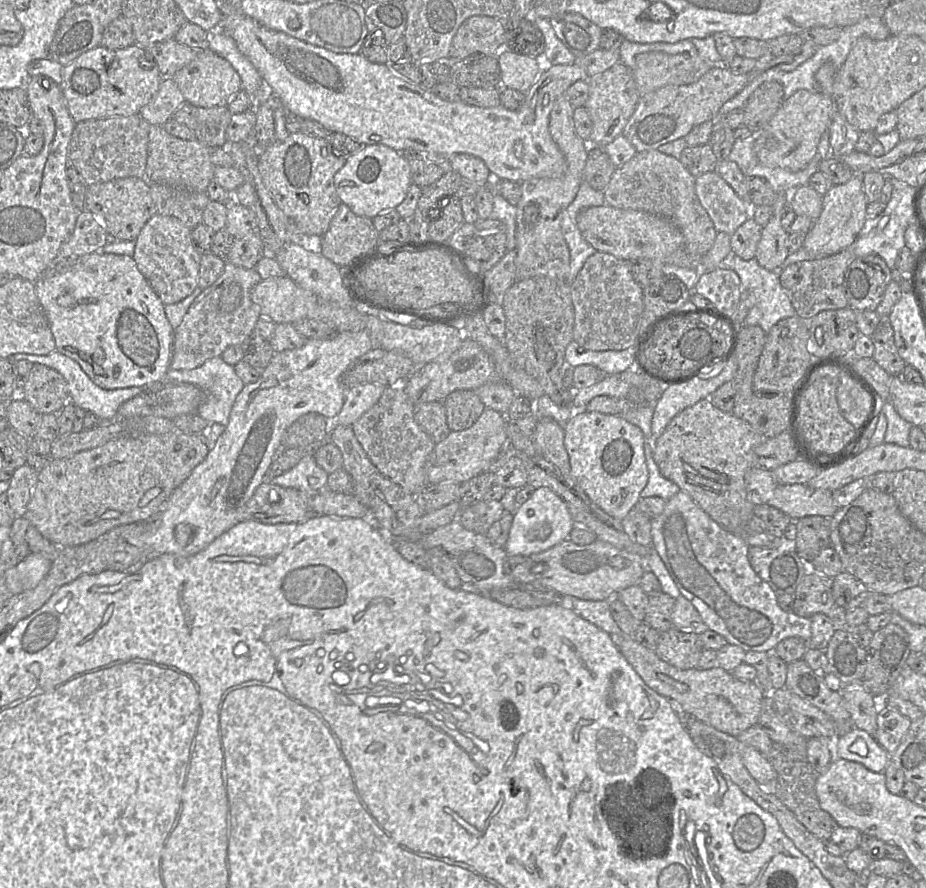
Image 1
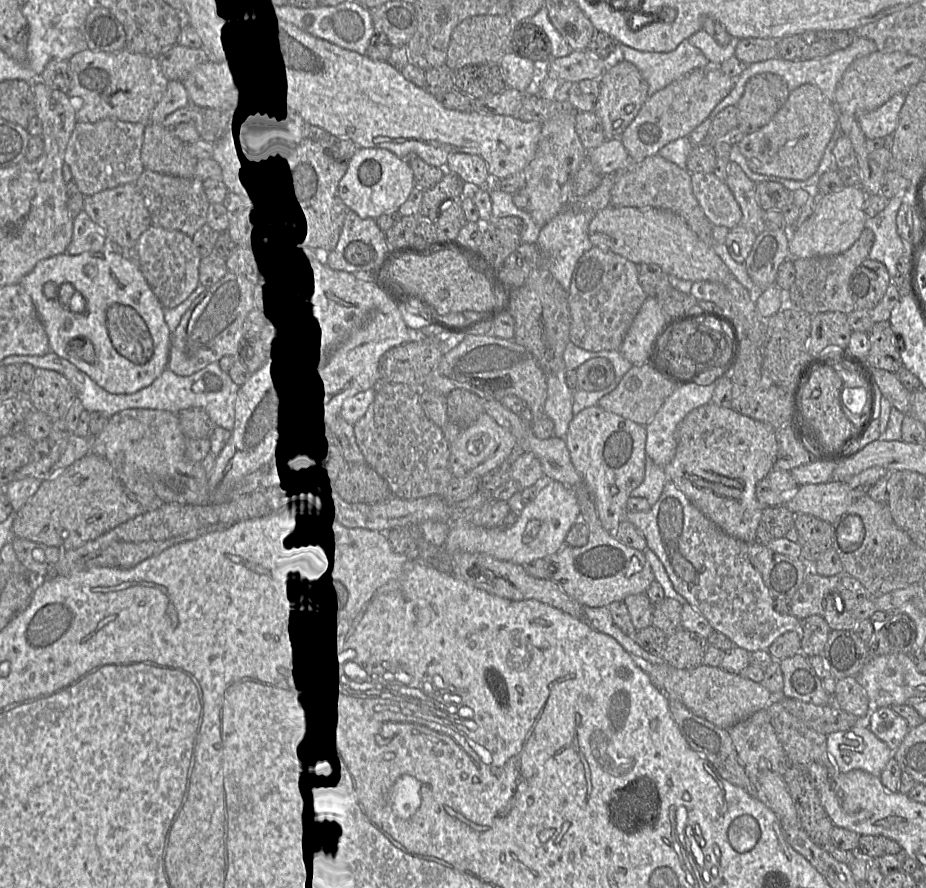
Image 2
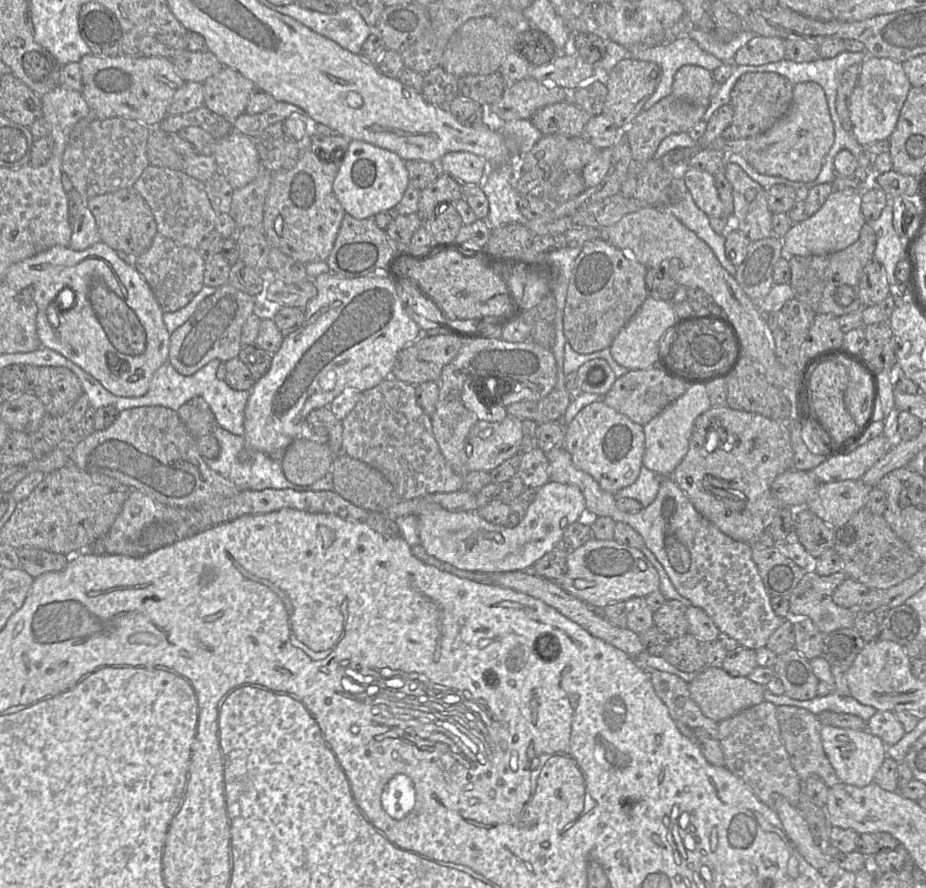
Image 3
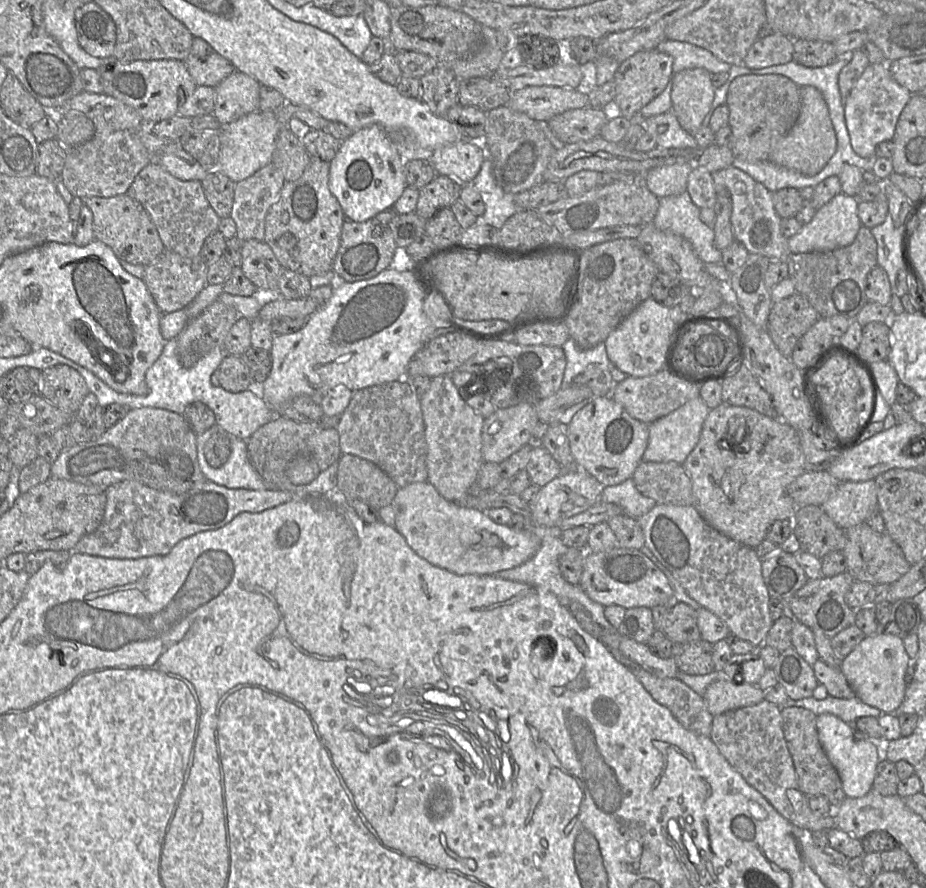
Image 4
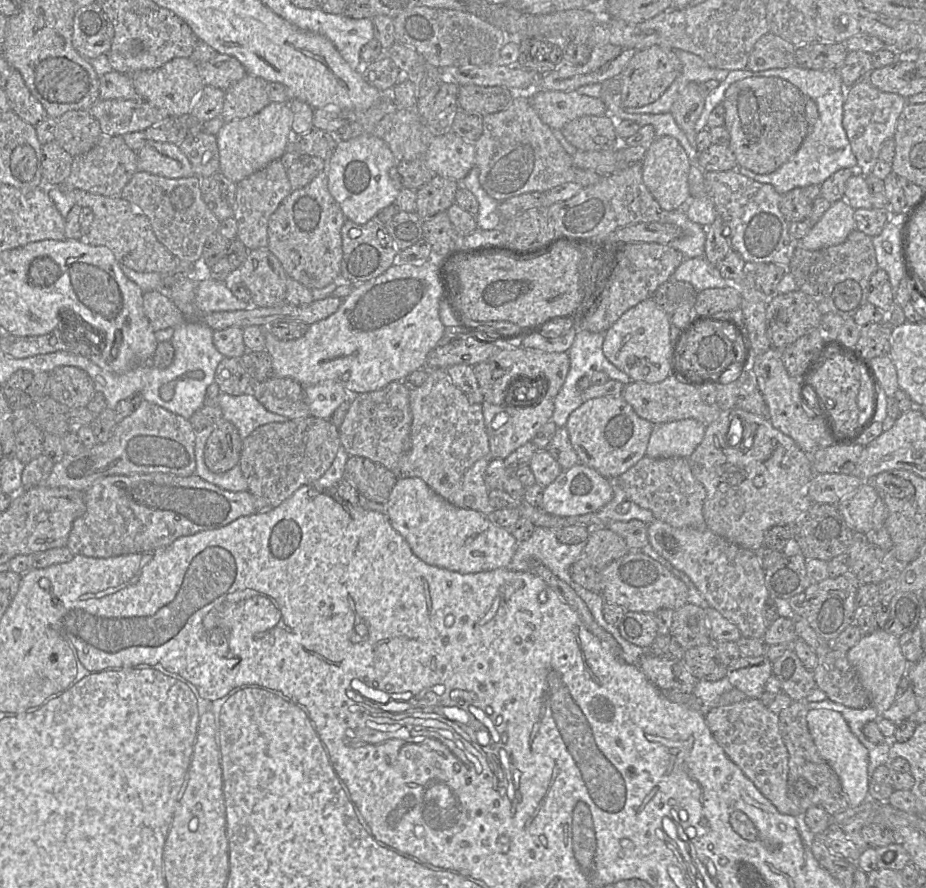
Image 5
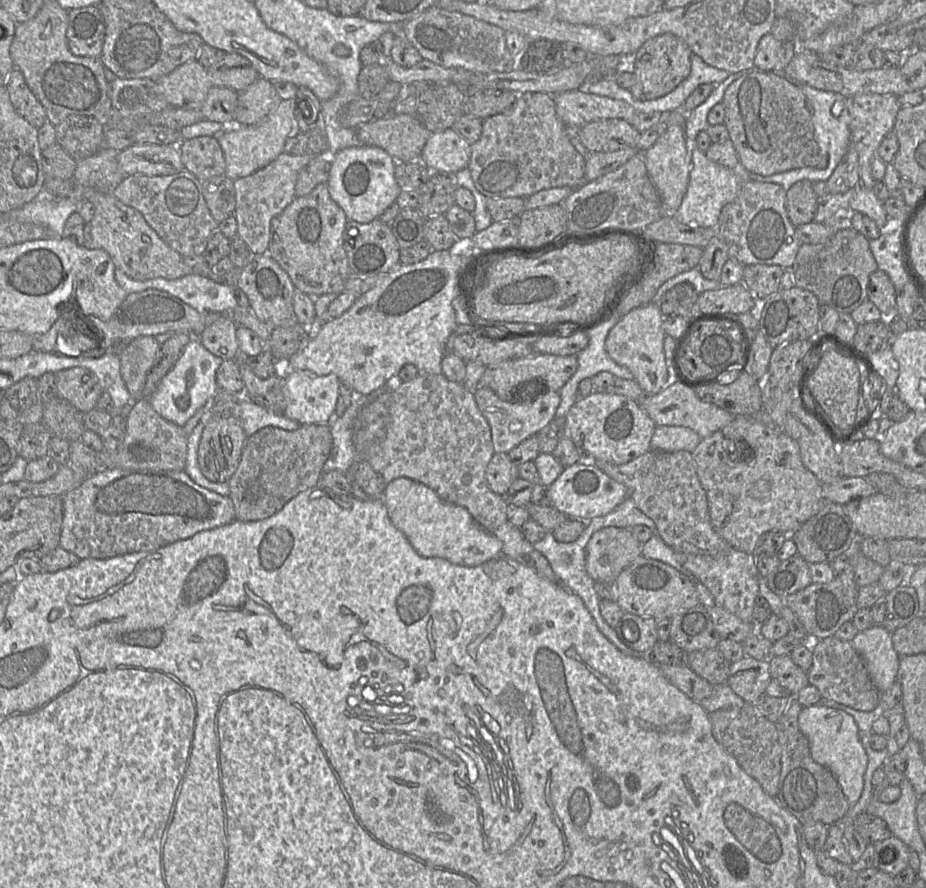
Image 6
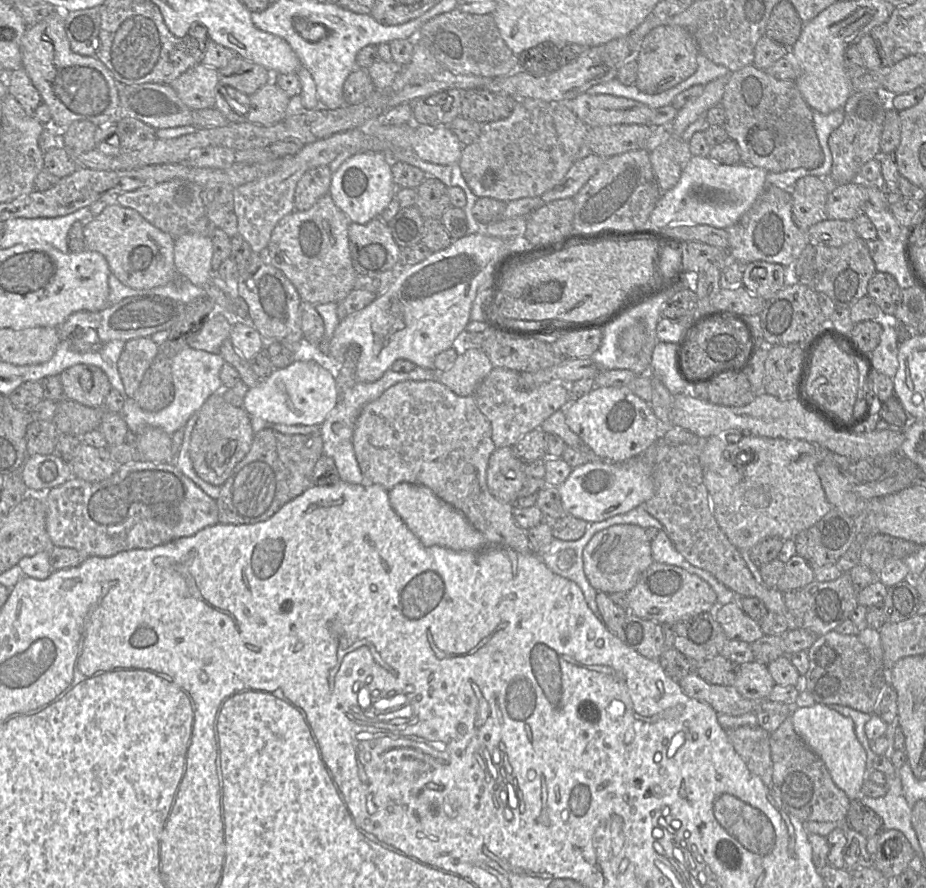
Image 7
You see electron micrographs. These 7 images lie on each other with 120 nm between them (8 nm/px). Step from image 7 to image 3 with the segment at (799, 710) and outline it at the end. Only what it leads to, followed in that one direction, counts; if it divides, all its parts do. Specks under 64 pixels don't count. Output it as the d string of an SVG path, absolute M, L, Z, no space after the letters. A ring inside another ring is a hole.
M824 725L821 728L821 741L840 782L857 787L873 783L877 771L887 757L887 745L868 729L853 730Z

